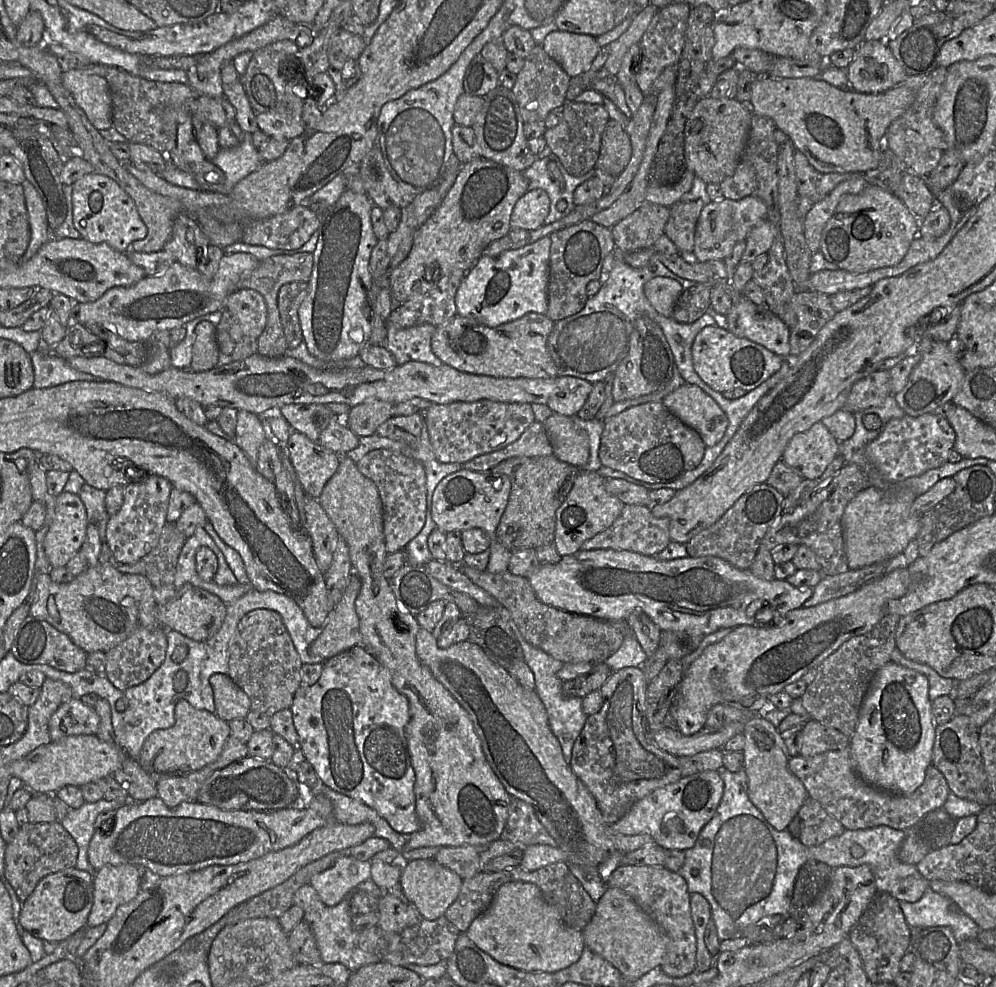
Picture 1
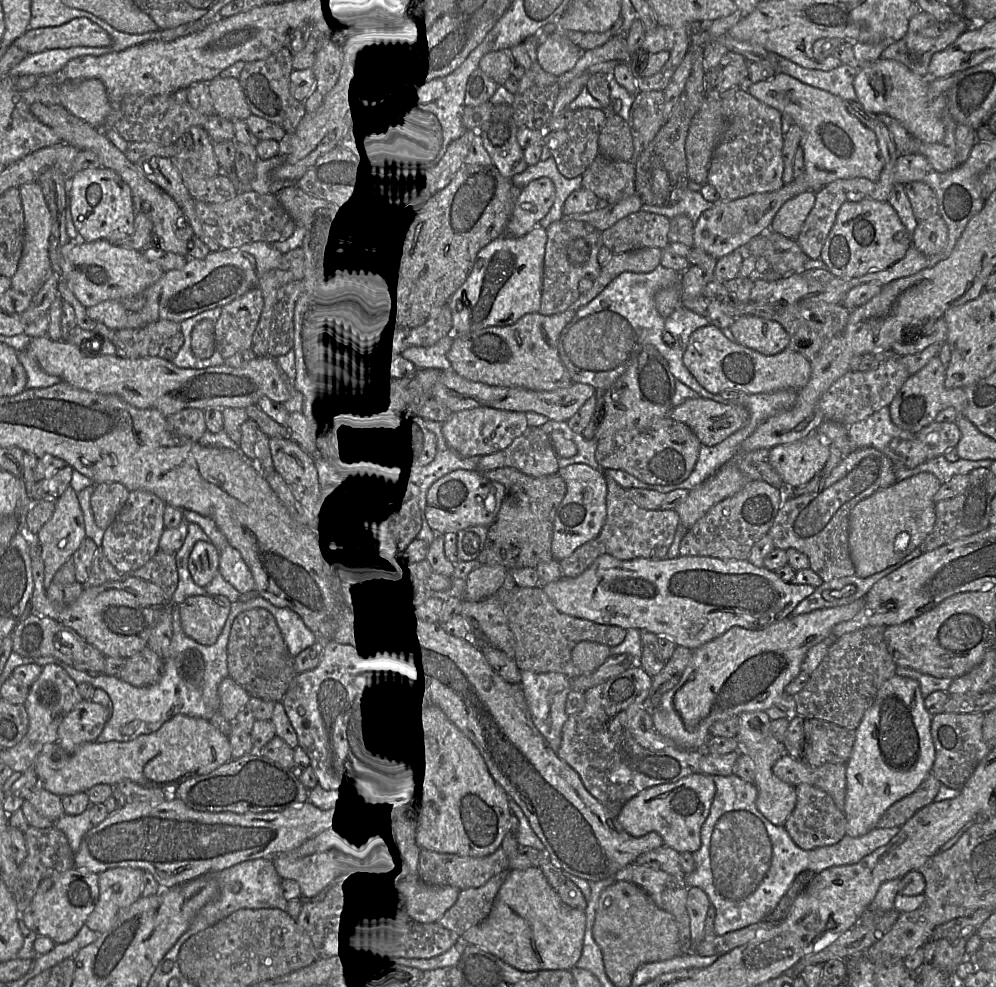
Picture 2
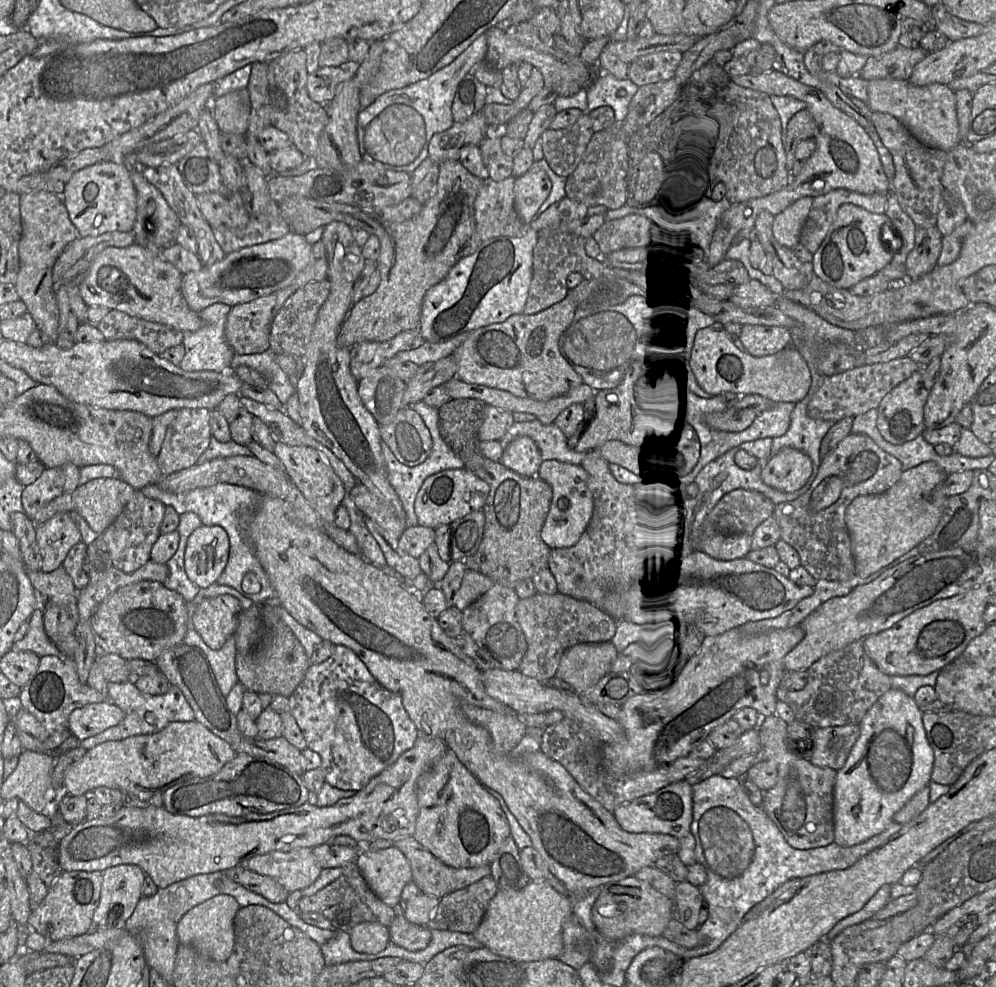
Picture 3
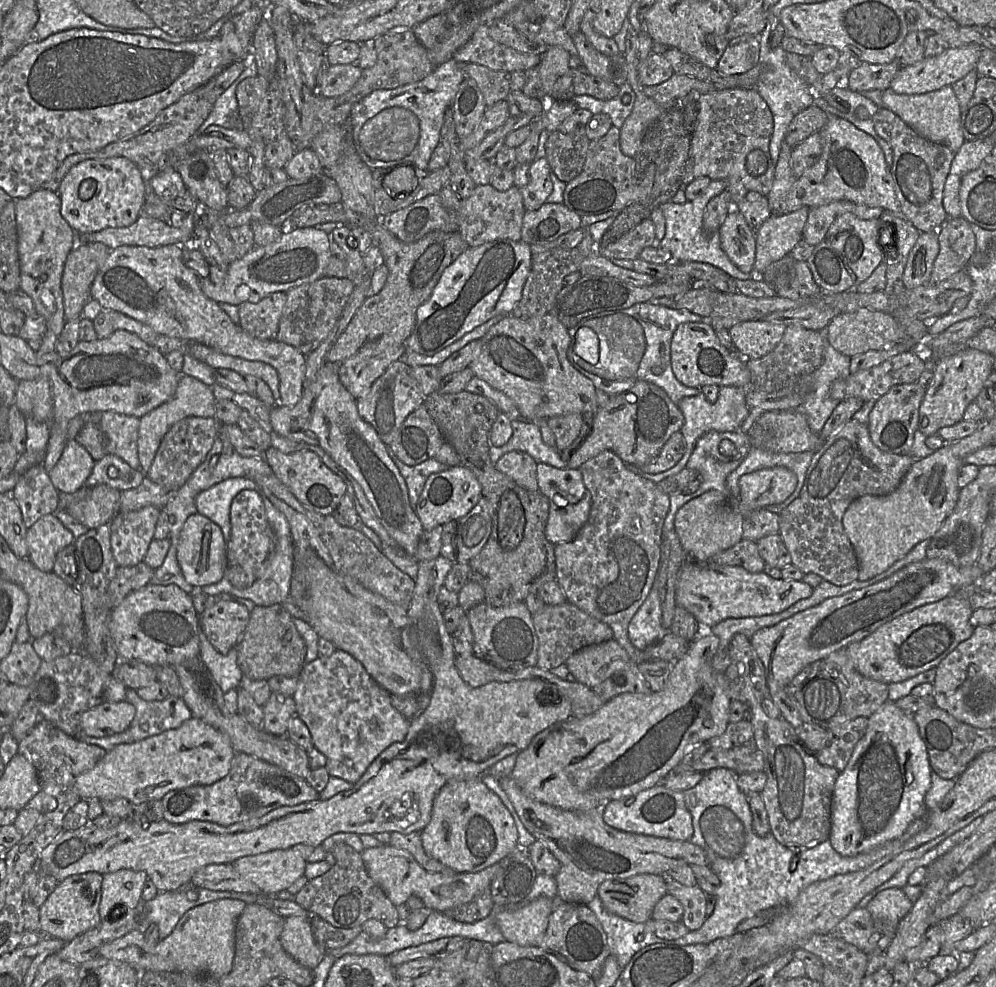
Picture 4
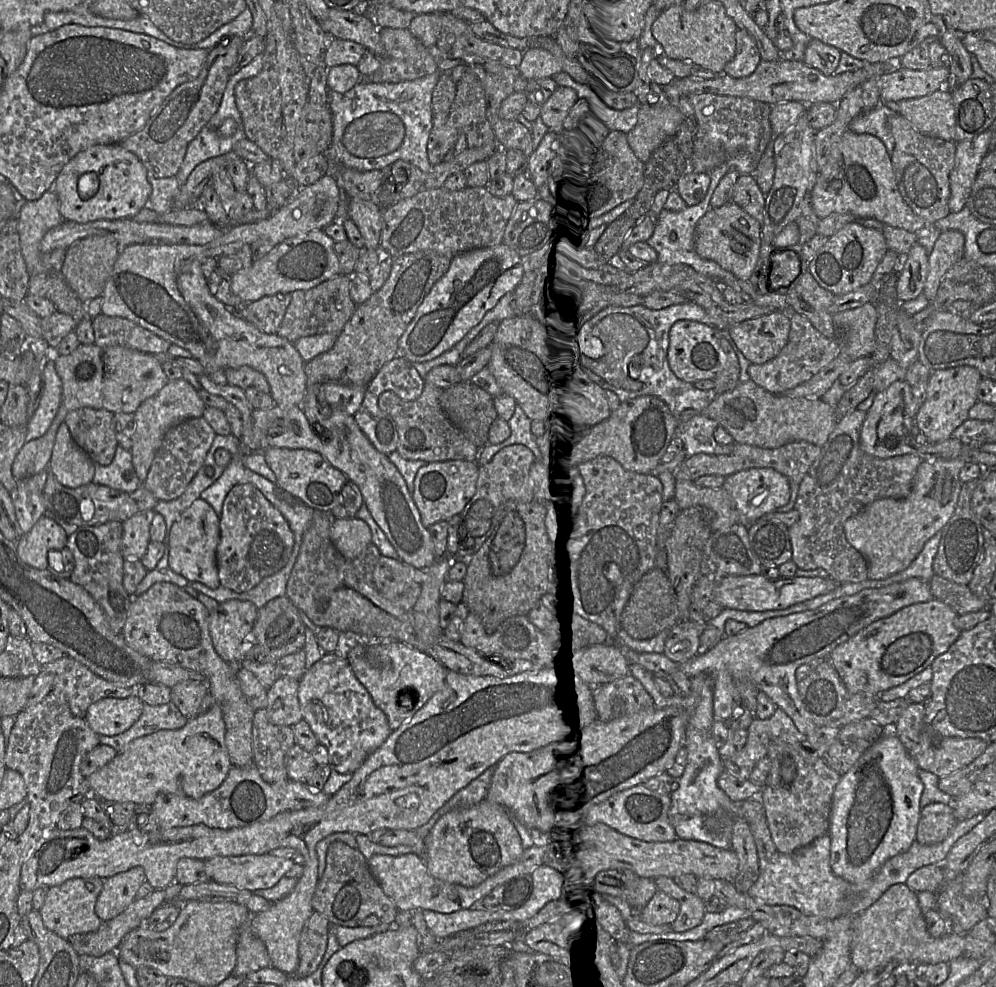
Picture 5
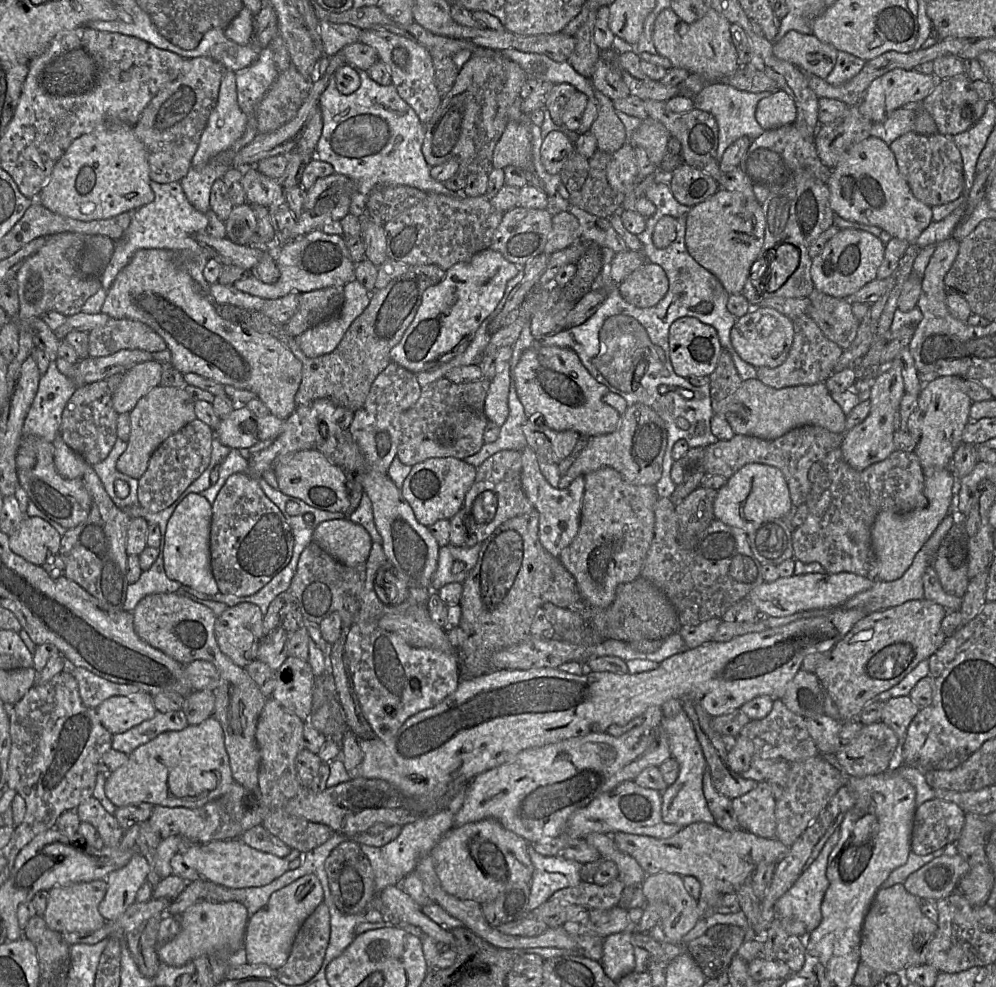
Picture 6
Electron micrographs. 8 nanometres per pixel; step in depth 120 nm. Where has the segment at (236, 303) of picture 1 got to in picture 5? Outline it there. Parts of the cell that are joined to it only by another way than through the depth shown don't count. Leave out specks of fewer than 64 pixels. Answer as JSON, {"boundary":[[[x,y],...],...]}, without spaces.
{"boundary":[[[291,293],[263,296],[243,305],[242,318],[265,333],[277,334],[290,300]]]}

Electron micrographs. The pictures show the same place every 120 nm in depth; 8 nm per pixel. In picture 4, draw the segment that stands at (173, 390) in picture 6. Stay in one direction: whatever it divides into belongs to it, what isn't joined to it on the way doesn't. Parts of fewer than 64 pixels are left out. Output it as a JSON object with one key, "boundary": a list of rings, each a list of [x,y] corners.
{"boundary":[[[181,375],[174,395],[168,401],[139,418],[138,458],[140,470],[145,476],[147,476],[160,443],[168,430],[175,423],[187,417],[215,417],[215,401],[211,386],[207,386],[193,377]]]}

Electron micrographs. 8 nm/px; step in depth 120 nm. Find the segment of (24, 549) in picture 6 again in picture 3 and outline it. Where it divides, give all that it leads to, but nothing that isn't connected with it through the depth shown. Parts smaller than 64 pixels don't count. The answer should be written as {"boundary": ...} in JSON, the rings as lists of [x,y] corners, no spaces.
{"boundary":[[[68,512],[54,515],[44,523],[36,526],[36,543],[41,552],[41,571],[49,573],[60,567],[69,550],[81,541],[81,533]]]}

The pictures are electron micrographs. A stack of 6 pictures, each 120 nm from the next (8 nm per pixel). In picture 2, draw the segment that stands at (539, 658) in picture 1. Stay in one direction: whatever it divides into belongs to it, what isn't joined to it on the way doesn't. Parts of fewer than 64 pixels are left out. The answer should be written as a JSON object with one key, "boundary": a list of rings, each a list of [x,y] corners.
{"boundary":[[[521,671],[521,676],[520,686],[524,692],[532,721],[547,744],[557,752],[561,743],[562,727],[569,716],[566,713],[565,706],[567,696],[572,690],[571,679],[557,672],[534,673]]]}

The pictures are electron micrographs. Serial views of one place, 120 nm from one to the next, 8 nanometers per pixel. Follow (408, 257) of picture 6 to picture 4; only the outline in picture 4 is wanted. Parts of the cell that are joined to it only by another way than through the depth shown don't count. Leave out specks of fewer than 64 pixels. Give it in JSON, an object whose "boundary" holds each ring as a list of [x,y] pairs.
{"boundary":[[[491,184],[477,185],[457,210],[446,209],[439,194],[432,194],[406,208],[383,217],[383,226],[404,243],[413,243],[433,231],[458,232],[469,247],[481,246],[498,239],[520,241],[526,209],[520,189],[515,185],[506,191],[498,191]]]}

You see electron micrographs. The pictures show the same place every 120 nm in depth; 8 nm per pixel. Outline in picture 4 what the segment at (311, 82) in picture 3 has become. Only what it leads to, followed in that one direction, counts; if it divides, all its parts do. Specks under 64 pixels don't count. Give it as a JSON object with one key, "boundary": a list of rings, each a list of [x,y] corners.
{"boundary":[[[354,64],[330,65],[321,83],[313,91],[327,98],[349,91],[361,76],[361,69]]]}

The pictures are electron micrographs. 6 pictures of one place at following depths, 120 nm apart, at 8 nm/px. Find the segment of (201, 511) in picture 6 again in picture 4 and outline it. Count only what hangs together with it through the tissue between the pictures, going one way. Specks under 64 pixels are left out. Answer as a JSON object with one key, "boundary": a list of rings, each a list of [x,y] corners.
{"boundary":[[[200,513],[190,515],[181,530],[177,561],[186,581],[193,586],[206,586],[220,581],[226,569],[226,548],[221,528]]]}

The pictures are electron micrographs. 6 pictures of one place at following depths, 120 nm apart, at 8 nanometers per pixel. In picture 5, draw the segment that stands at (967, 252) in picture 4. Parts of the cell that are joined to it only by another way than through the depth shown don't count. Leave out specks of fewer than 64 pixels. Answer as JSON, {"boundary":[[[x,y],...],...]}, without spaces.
{"boundary":[[[958,230],[940,233],[932,252],[929,254],[929,272],[923,294],[929,302],[936,297],[941,280],[946,272],[964,258],[965,237]]]}

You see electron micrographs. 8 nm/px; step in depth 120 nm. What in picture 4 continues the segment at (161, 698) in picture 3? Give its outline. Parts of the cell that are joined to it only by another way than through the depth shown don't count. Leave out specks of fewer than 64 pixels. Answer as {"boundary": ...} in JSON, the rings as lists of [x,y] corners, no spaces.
{"boundary":[[[127,688],[125,701],[131,703],[136,709],[134,719],[125,731],[102,738],[90,737],[82,732],[81,736],[73,738],[88,744],[97,745],[106,751],[110,751],[119,744],[133,743],[154,735],[161,734],[164,731],[178,728],[183,722],[192,718],[192,713],[182,697],[169,695],[162,701],[145,701],[138,696],[136,690]]]}

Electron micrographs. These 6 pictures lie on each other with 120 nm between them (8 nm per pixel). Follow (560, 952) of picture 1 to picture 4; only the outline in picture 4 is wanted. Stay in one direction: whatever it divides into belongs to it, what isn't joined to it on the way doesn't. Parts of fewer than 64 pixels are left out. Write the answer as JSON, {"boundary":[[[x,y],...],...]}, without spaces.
{"boundary":[[[540,896],[517,908],[502,908],[496,914],[496,923],[506,941],[539,947],[553,910],[553,899]]]}

